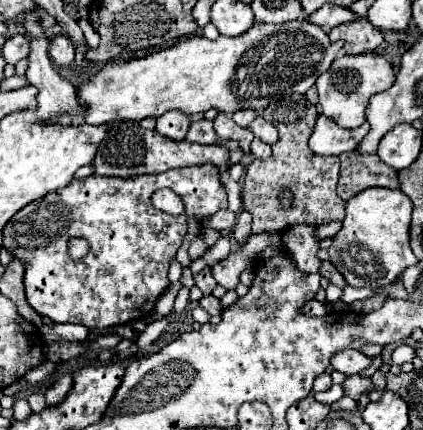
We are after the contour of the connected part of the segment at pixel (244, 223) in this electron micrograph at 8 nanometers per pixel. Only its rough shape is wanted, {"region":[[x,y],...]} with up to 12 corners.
{"region":[[240,212],[232,234],[240,244],[252,234],[252,214]]}

